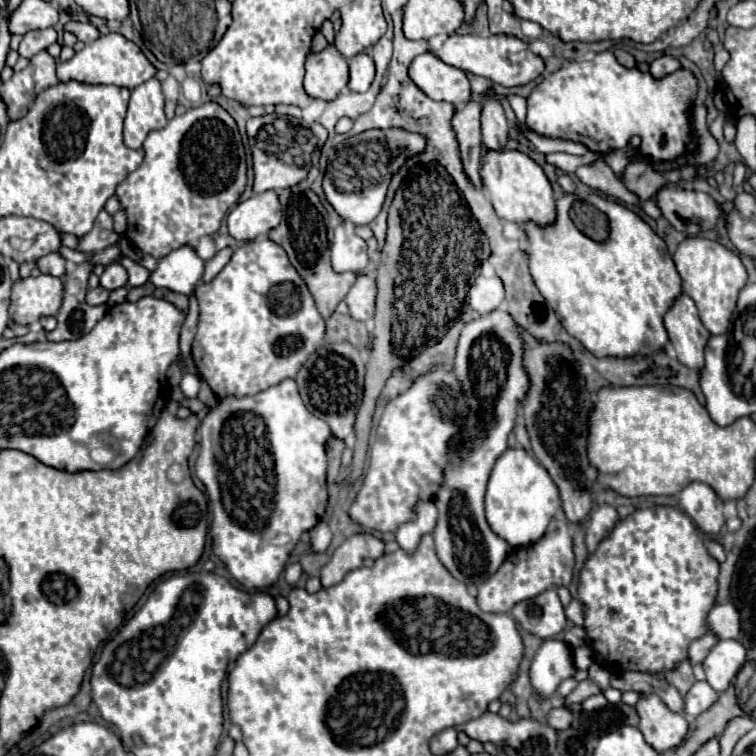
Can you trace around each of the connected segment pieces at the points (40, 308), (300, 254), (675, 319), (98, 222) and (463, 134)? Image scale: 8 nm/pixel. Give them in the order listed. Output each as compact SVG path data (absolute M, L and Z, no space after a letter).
M51 275L17 279L9 305L9 317L19 325L37 323L45 315L57 315L63 299L63 281Z
M285 189L283 193L279 193L281 205L283 205L283 219L281 225L271 229L269 239L279 243L285 253L289 255L293 267L297 269L297 273L303 277L303 281L307 283L319 313L327 319L337 303L347 295L349 287L355 281L355 273L335 273L329 261L329 241L327 241L327 227L325 227L325 215L327 209L323 207L323 203L319 201L319 197L307 189L307 191L293 191L293 189Z
M681 295L667 311L665 329L677 351L677 359L693 371L703 371L705 345L711 333L701 323L697 307L689 295Z
M101 211L99 217L95 219L95 225L93 229L79 239L77 243L77 249L79 253L99 253L111 245L115 245L117 241L117 235L113 231L113 219L107 211Z
M469 101L461 111L455 113L451 125L457 133L459 147L461 147L461 157L463 157L463 167L473 185L481 185L479 177L479 167L481 167L481 111L483 105L479 101Z

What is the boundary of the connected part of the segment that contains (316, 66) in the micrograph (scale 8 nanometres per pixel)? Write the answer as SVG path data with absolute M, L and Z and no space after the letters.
M327 45L321 53L309 55L305 63L305 93L311 99L333 101L349 83L347 59L335 45Z

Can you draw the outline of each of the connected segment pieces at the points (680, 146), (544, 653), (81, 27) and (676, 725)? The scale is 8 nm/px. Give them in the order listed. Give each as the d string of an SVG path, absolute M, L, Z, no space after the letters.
M605 51L597 53L593 61L569 63L551 73L547 79L543 79L527 99L527 127L543 137L553 137L553 139L557 137L583 143L593 153L601 155L611 153L611 149L625 149L631 137L639 135L641 137L639 155L653 163L665 163L697 149L691 125L691 105L695 97L697 97L697 77L689 69L681 67L675 73L669 73L667 77L655 79L651 77L649 71L643 73L637 67L635 69L623 67L611 51Z
M547 639L531 663L531 685L541 697L551 697L559 683L573 677L573 673L575 667L569 645L561 639Z
M69 21L69 23L65 25L65 31L75 33L77 39L83 41L83 43L91 43L91 41L99 39L99 35L101 35L101 33L97 31L97 27L93 27L91 23L79 23L79 21Z
M645 695L635 709L641 717L639 731L657 753L675 749L675 745L681 745L683 737L687 737L687 719L669 711L657 695Z

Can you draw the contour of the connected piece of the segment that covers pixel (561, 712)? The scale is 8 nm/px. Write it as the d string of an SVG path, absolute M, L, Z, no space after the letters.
M559 707L559 709L551 709L549 715L547 715L547 723L557 729L557 731L563 731L563 729L569 729L571 727L571 721L573 721L573 715L567 707Z

